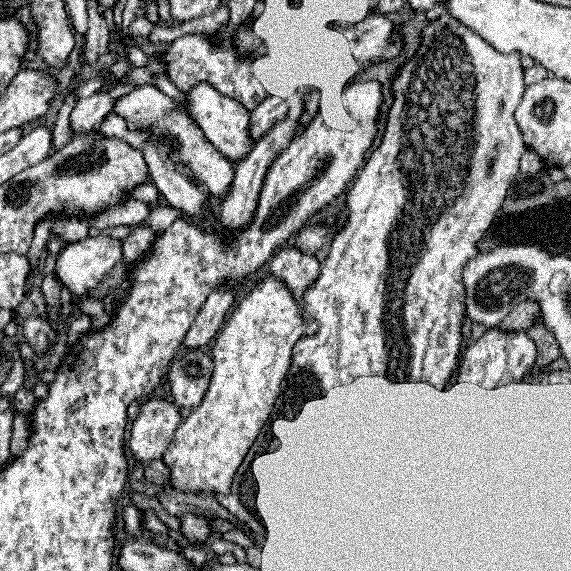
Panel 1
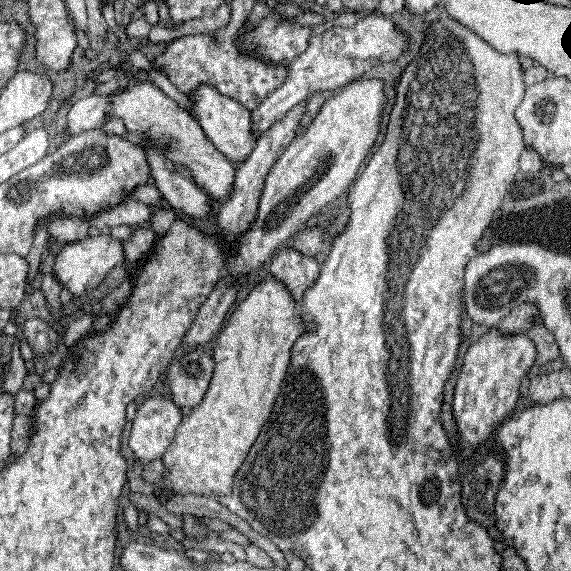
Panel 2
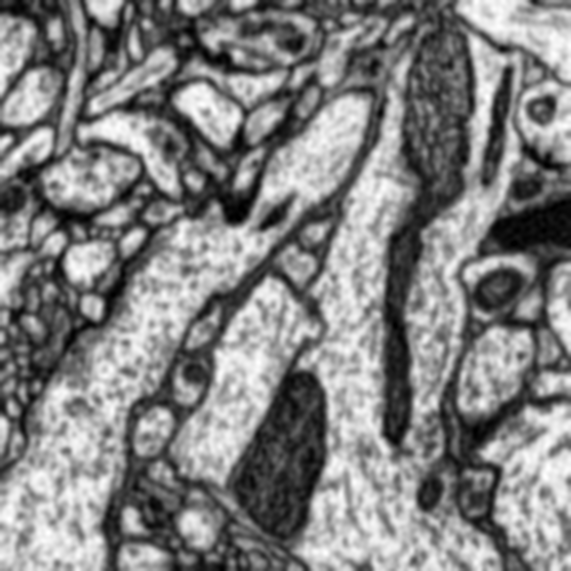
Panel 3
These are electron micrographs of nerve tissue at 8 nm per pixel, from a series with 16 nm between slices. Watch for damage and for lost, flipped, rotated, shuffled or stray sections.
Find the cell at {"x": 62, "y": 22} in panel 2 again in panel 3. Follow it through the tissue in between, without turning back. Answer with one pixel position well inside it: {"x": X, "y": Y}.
{"x": 55, "y": 33}

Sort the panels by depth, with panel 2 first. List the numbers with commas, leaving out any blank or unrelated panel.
2, 1, 3

